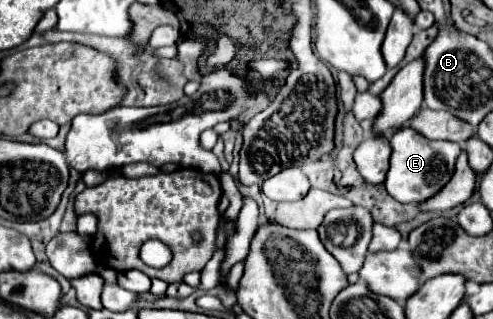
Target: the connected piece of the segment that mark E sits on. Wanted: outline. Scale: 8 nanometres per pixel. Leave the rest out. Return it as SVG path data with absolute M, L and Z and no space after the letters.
M403 127L403 131L395 131L389 139L391 143L391 165L387 171L385 187L387 193L399 203L423 203L433 197L445 183L451 179L455 161L461 153L461 147L451 141L431 141L411 127Z

